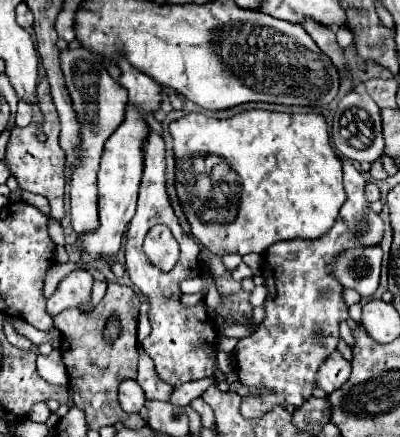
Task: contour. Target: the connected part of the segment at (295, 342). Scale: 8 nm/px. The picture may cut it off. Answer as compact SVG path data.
M343 160L343 184L347 192L347 202L343 204L337 222L333 228L319 240L285 240L277 242L263 254L263 278L267 288L265 298L265 318L255 332L255 336L247 336L245 340L237 342L235 354L235 368L239 374L241 384L251 388L265 388L267 392L261 396L245 396L241 398L241 414L245 418L261 418L265 412L273 406L295 406L299 408L305 400L313 396L315 386L315 372L323 364L323 358L331 356L331 352L337 350L339 342L339 324L349 320L347 304L343 302L343 288L339 288L339 282L333 278L333 262L335 254L341 254L343 250L351 250L355 246L375 246L381 244L383 238L383 220L379 214L375 214L369 208L369 202L365 198L365 186L367 180L361 172L355 170L355 166L347 160Z

